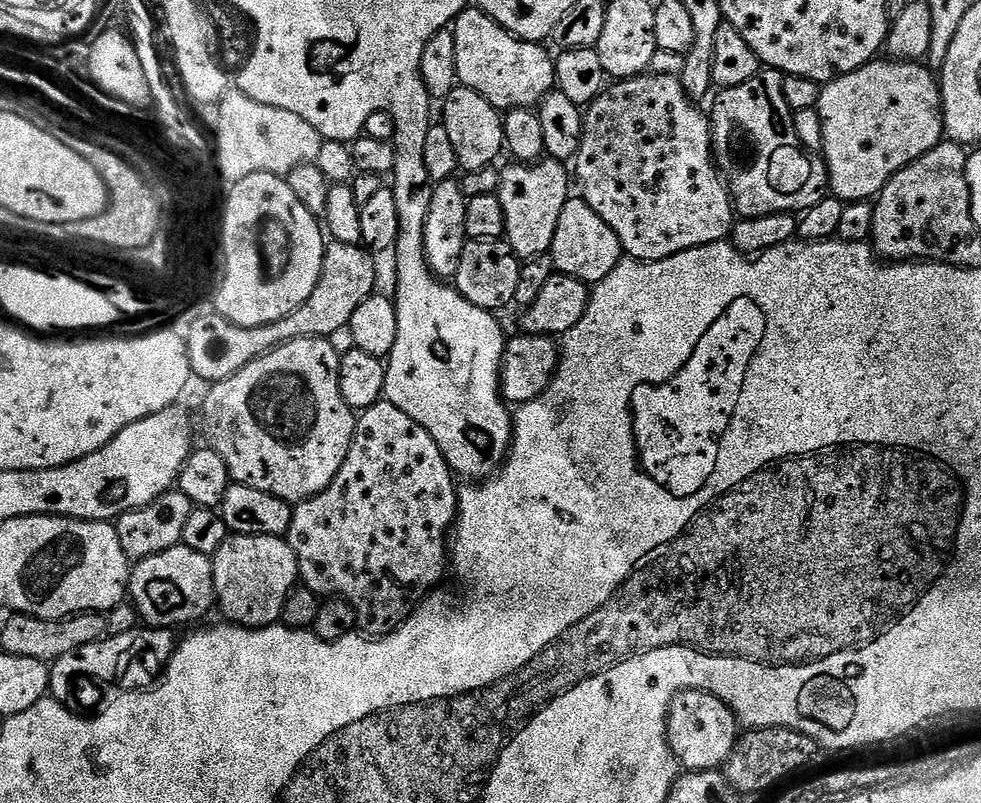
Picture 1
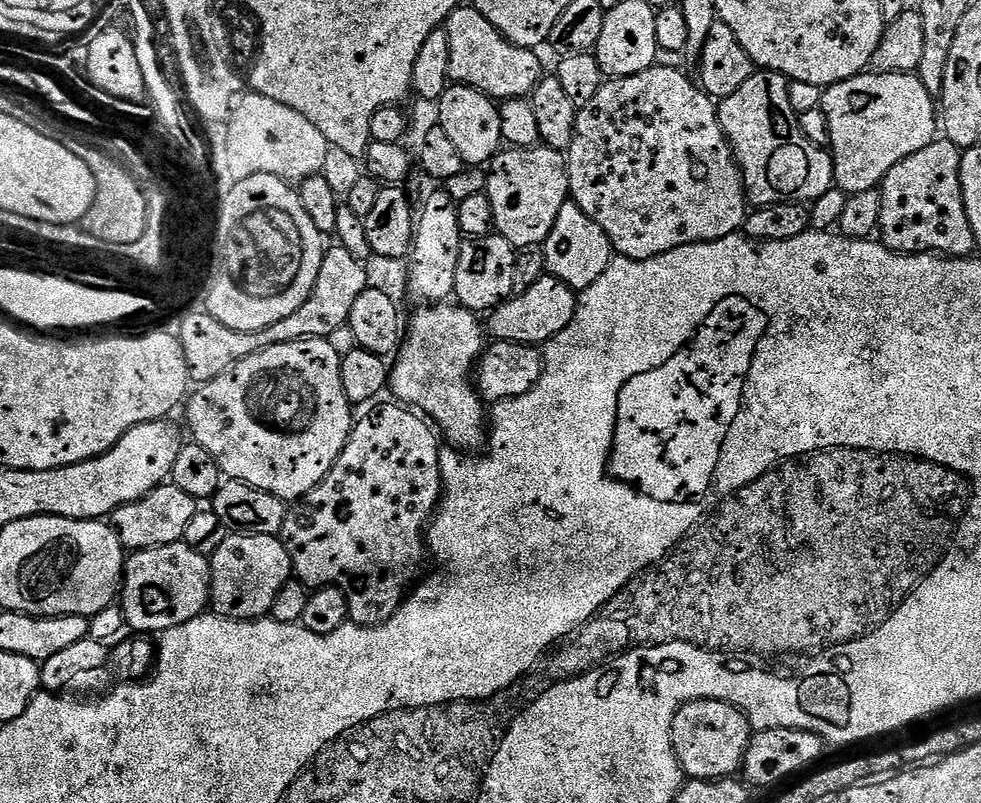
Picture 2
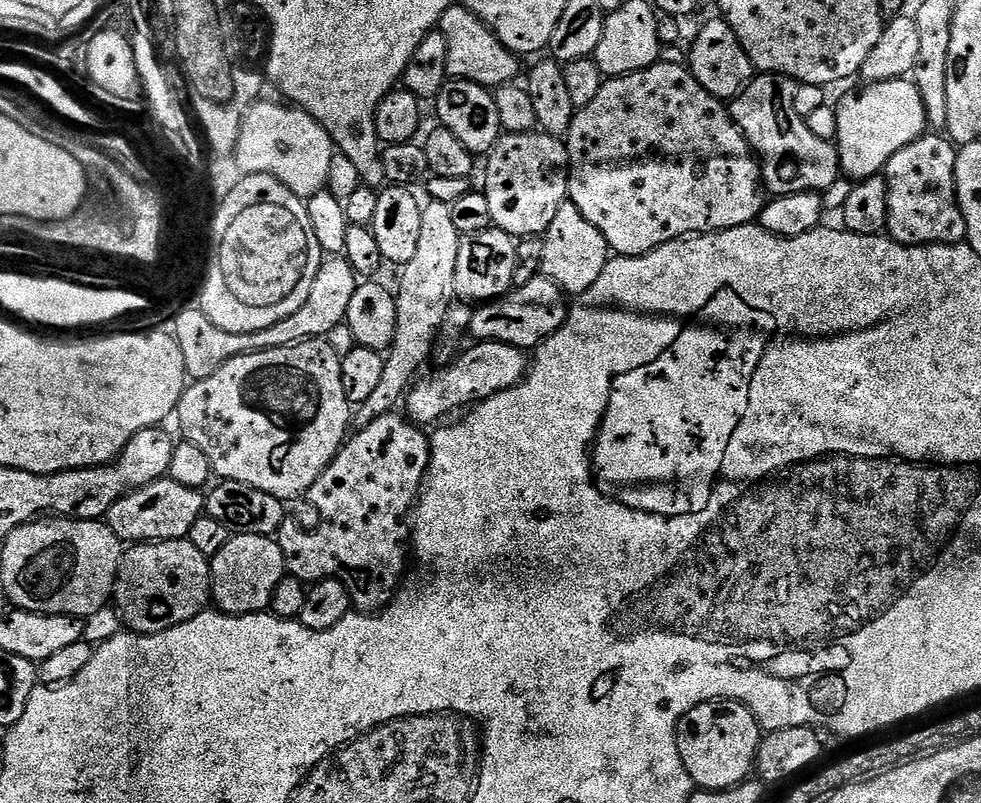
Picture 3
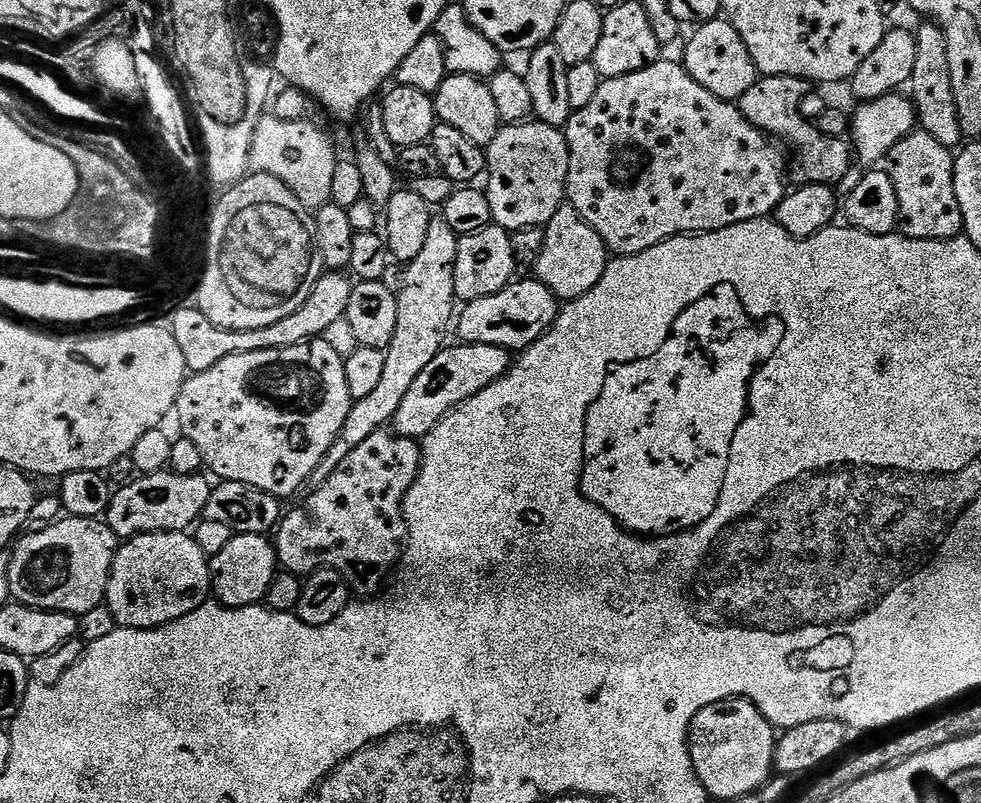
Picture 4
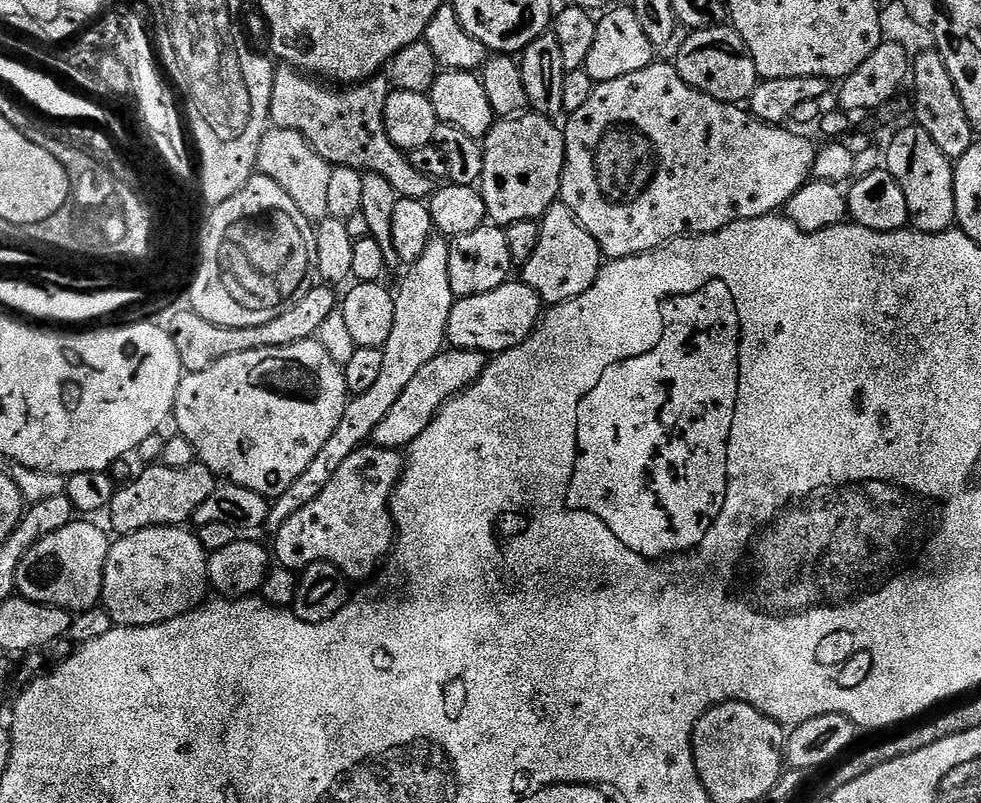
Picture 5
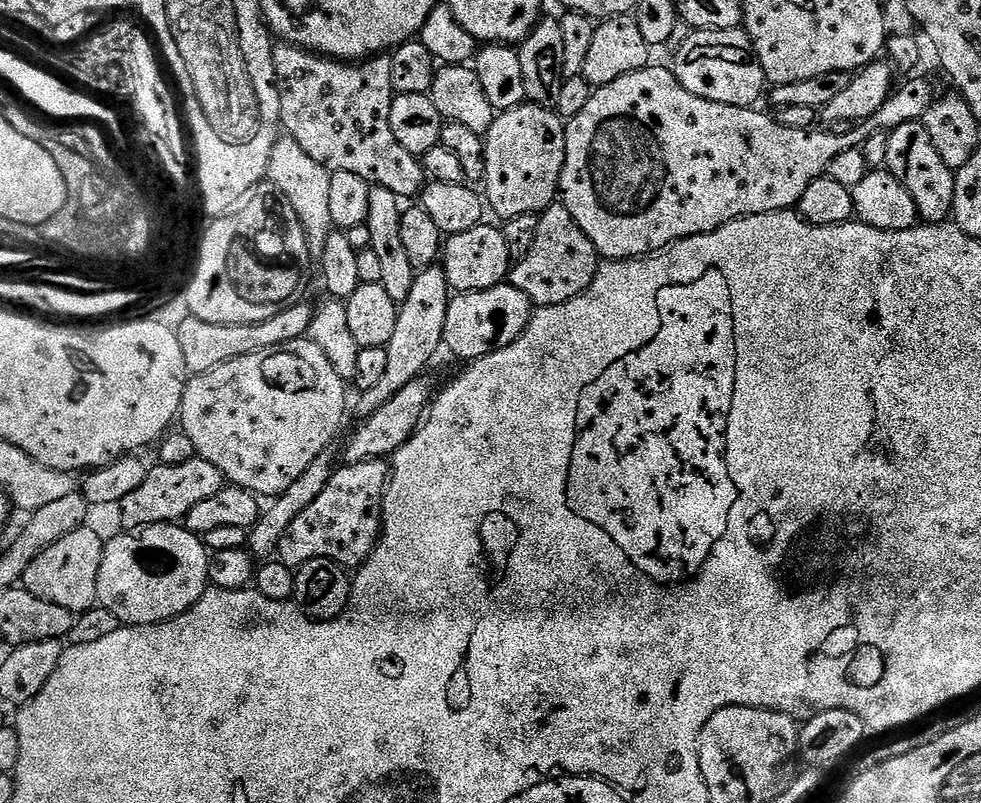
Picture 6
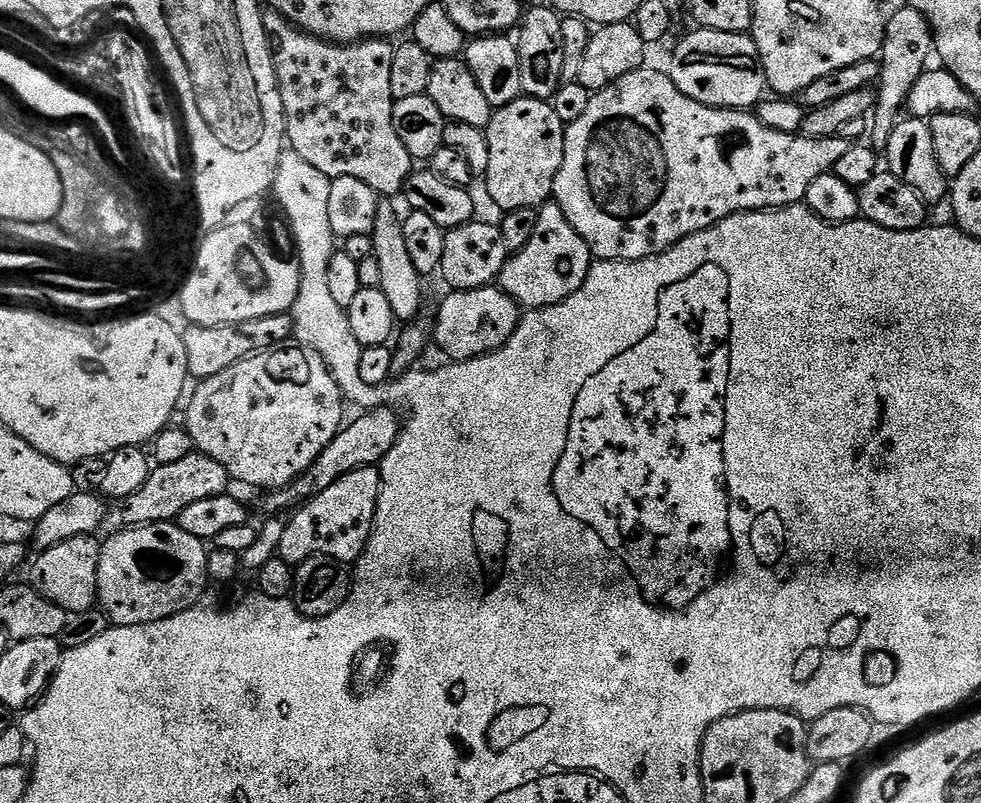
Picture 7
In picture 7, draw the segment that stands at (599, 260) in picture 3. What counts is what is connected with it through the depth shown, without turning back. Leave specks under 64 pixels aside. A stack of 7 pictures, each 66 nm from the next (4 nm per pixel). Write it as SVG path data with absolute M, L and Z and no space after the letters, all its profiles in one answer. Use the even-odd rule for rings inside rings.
M549 202L538 211L538 227L530 242L520 252L511 253L500 271L499 288L514 298L521 309L545 308L562 302L574 294L586 282L586 274L592 268L594 257L586 242L566 222L566 214L554 202Z

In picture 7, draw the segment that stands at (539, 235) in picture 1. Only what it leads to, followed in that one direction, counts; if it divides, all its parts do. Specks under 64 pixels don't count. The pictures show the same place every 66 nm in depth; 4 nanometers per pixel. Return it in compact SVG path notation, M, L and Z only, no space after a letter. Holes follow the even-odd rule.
M523 95L519 100L493 111L492 120L486 129L490 142L490 166L486 179L488 179L488 196L500 207L501 213L523 208L539 209L552 200L552 187L557 180L556 175L564 157L565 127L562 118L554 114L549 101L536 100L533 96Z

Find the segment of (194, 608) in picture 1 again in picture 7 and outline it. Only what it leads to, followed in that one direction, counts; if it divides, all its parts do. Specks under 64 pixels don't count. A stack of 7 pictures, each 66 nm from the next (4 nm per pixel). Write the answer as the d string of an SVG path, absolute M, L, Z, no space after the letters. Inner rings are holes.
M169 522L167 524L142 524L139 526L121 527L121 532L116 532L107 541L103 541L100 549L100 561L98 562L98 582L96 590L98 593L98 604L103 611L108 613L109 621L113 625L125 628L126 626L142 626L150 622L162 622L166 618L170 618L174 614L182 614L182 610L186 610L190 606L194 606L194 602L198 602L206 595L207 584L210 584L208 575L208 553L205 541L194 538L194 534L186 534L186 530L182 530L179 523Z

